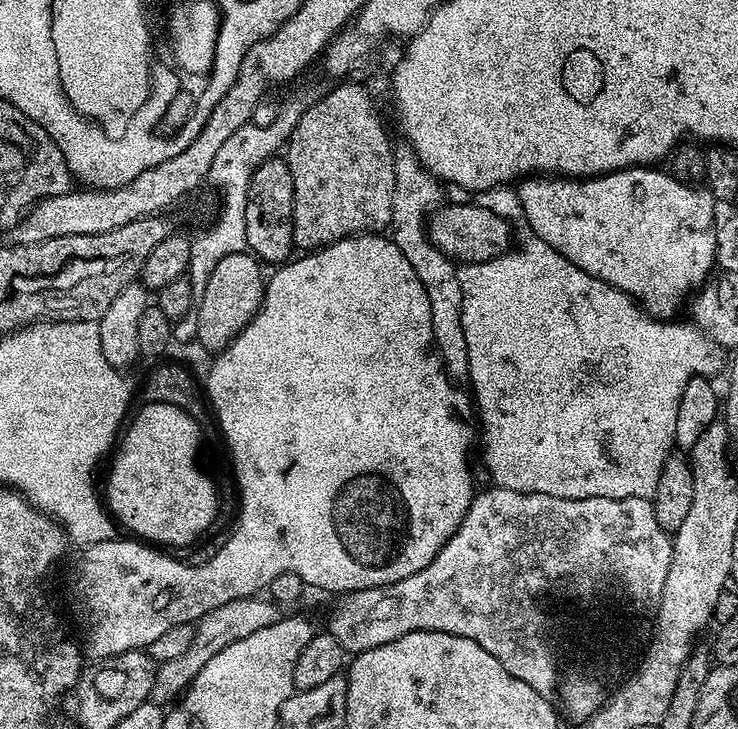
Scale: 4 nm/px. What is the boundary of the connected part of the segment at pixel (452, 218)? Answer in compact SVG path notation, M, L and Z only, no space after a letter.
M479 203L472 204L448 204L431 213L427 221L428 236L451 260L457 265L485 264L495 256L503 256L509 251L512 240L512 232L509 221L503 220L498 214L494 214L490 208L482 208Z

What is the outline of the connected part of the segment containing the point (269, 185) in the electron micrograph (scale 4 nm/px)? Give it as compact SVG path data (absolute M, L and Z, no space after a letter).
M271 158L262 162L250 178L246 198L246 242L248 250L265 265L287 264L294 256L292 215L294 214L294 178L290 178L287 159Z

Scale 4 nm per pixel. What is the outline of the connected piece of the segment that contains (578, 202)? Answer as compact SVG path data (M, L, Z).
M641 166L638 168L624 168L620 172L607 172L605 176L589 176L587 178L565 178L555 174L533 174L518 184L518 195L520 205L524 211L523 223L528 223L528 232L536 236L546 246L550 246L558 254L565 256L574 266L586 270L594 278L604 280L610 286L618 290L627 292L641 308L650 316L655 316L658 320L671 321L672 316L680 307L685 307L686 301L713 275L716 263L716 229L718 227L718 215L716 208L718 202L712 197L711 192L704 186L693 186L678 182L671 174L671 171L664 170L656 166Z

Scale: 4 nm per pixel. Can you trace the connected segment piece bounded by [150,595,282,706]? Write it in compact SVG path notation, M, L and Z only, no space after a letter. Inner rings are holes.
M259 595L250 596L247 600L226 602L226 606L210 610L210 614L206 614L196 624L196 643L190 646L190 650L186 650L186 654L181 654L171 662L159 665L156 681L152 687L151 703L161 706L171 705L185 688L191 686L198 670L202 670L202 666L206 666L206 662L210 662L210 658L218 654L218 650L226 650L230 642L238 642L241 638L247 638L249 634L255 634L257 630L263 630L266 626L274 626L274 622L281 619L281 616L281 609L273 604L271 599L261 598Z

